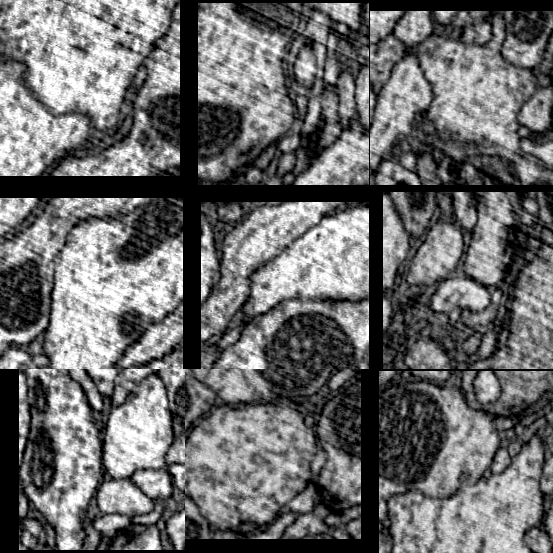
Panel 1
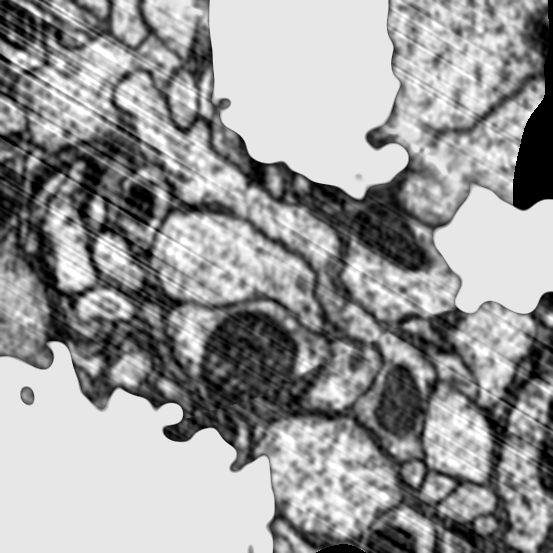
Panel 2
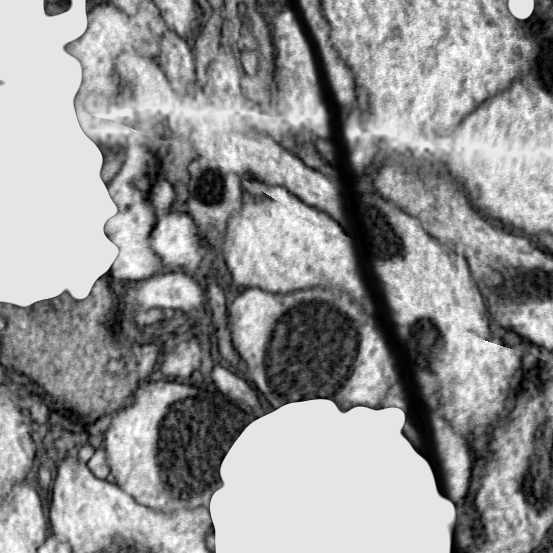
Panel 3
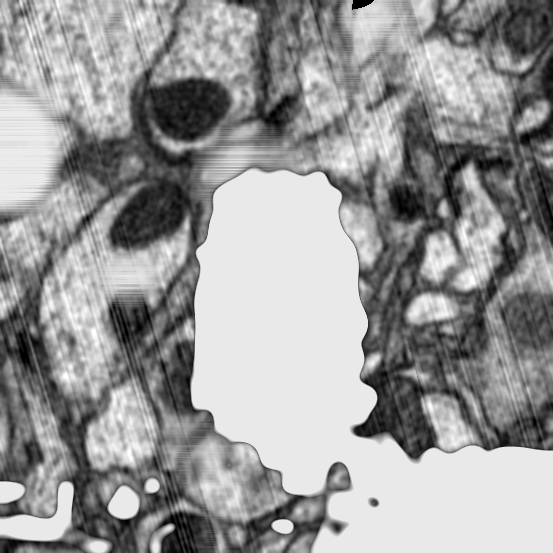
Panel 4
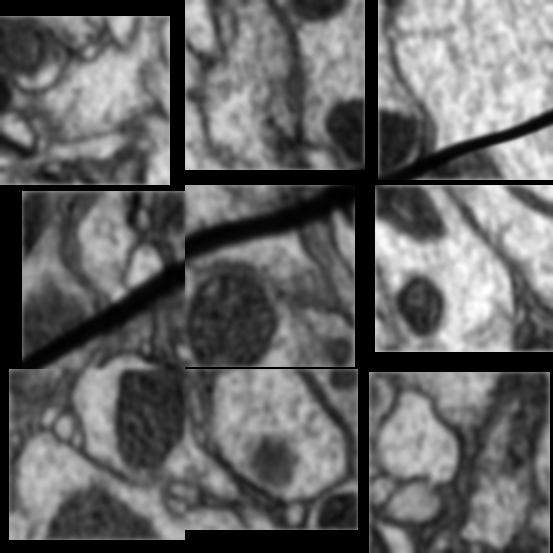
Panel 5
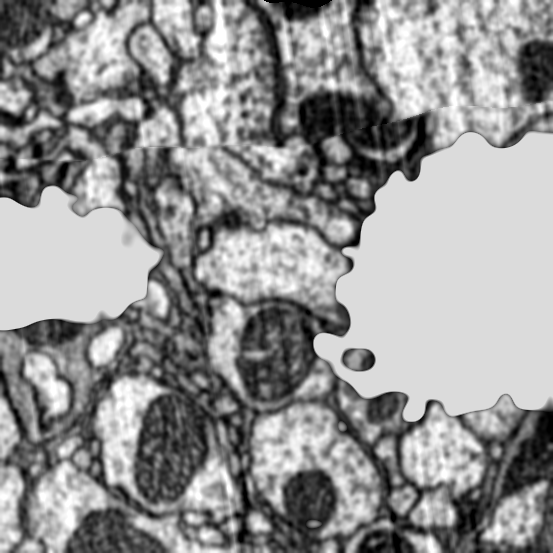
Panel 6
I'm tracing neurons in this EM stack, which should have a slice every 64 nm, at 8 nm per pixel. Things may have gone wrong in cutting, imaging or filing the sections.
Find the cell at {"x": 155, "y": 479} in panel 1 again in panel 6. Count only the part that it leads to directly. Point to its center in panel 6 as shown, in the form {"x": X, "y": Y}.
{"x": 401, "y": 501}

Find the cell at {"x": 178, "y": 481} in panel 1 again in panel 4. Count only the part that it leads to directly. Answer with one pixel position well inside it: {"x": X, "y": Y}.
{"x": 169, "y": 457}

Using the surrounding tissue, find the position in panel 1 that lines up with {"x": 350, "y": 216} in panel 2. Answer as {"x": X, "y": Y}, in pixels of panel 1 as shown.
{"x": 209, "y": 218}

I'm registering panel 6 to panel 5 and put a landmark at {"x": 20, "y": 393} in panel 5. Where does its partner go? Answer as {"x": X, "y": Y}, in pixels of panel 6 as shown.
{"x": 40, "y": 425}

